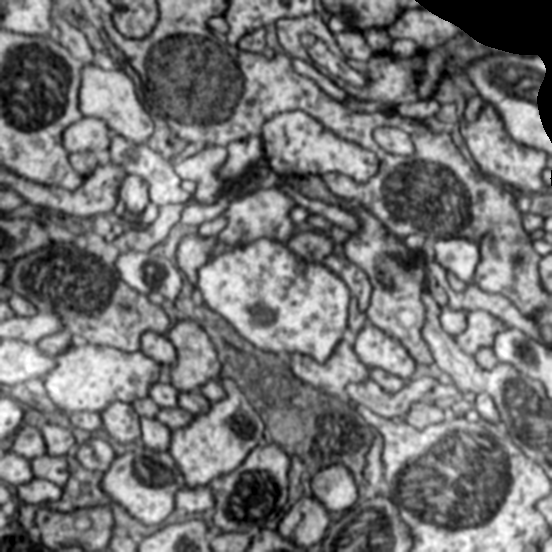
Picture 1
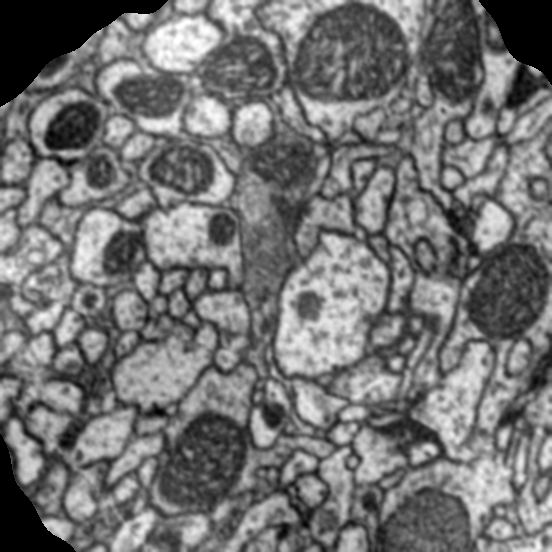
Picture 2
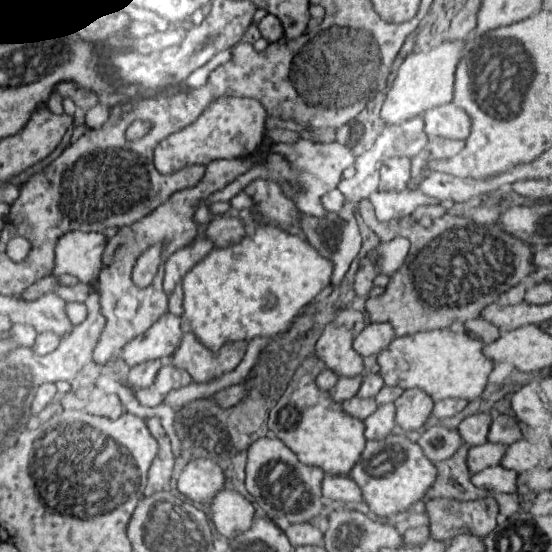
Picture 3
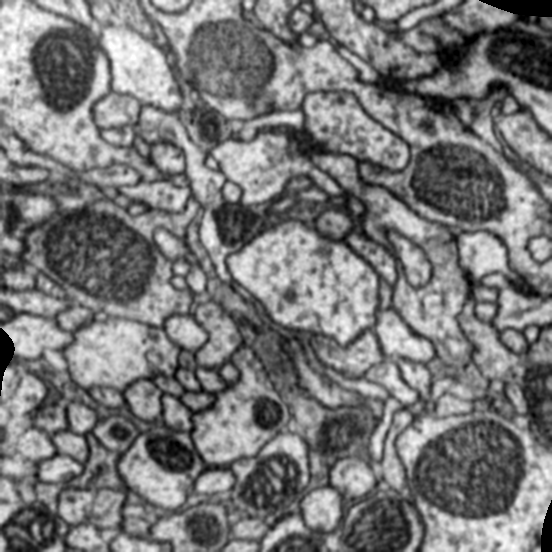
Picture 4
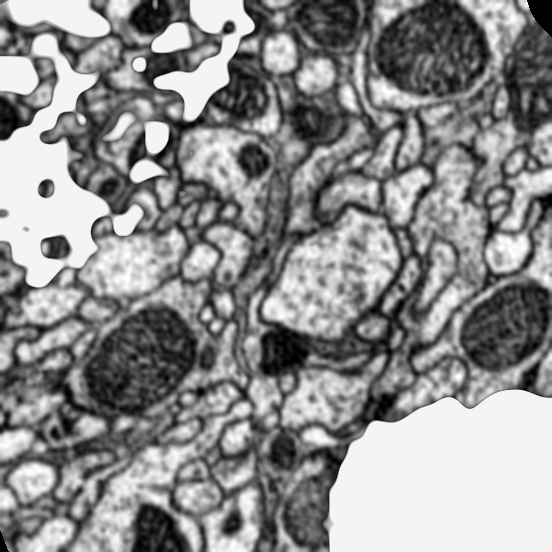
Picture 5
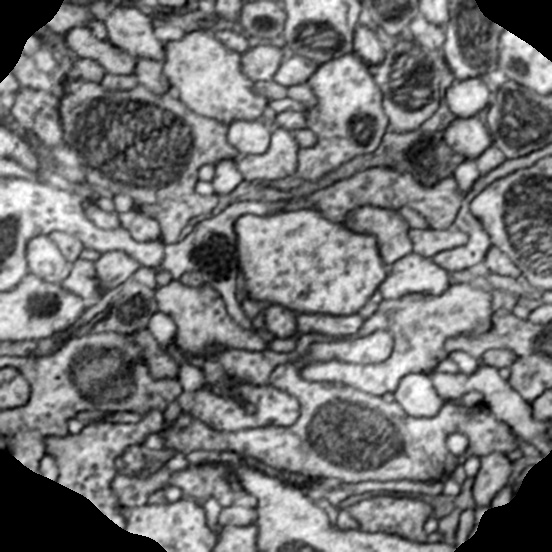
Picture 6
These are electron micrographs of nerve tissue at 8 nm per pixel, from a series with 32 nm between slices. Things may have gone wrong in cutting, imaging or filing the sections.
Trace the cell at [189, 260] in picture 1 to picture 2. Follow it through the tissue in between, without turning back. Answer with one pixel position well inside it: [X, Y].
[318, 405]

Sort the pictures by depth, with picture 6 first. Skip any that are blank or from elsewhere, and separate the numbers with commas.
6, 5, 4, 3, 2, 1

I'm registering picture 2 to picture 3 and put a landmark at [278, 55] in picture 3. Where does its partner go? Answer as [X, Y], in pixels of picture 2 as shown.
[479, 511]

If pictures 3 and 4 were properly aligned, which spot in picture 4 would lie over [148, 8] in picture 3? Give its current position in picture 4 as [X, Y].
[419, 5]

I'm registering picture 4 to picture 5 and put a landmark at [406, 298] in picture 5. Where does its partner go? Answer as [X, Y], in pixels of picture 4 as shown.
[371, 239]

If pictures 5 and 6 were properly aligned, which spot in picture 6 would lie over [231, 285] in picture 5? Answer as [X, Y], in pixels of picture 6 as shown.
[245, 179]

